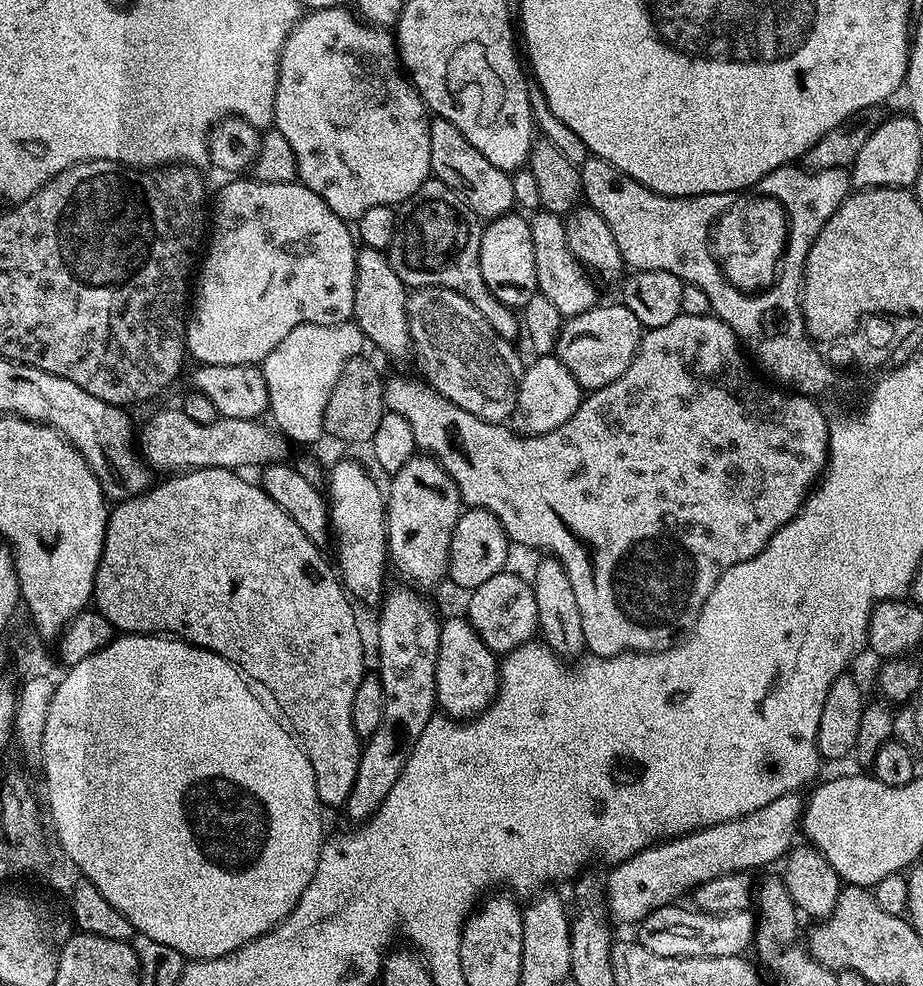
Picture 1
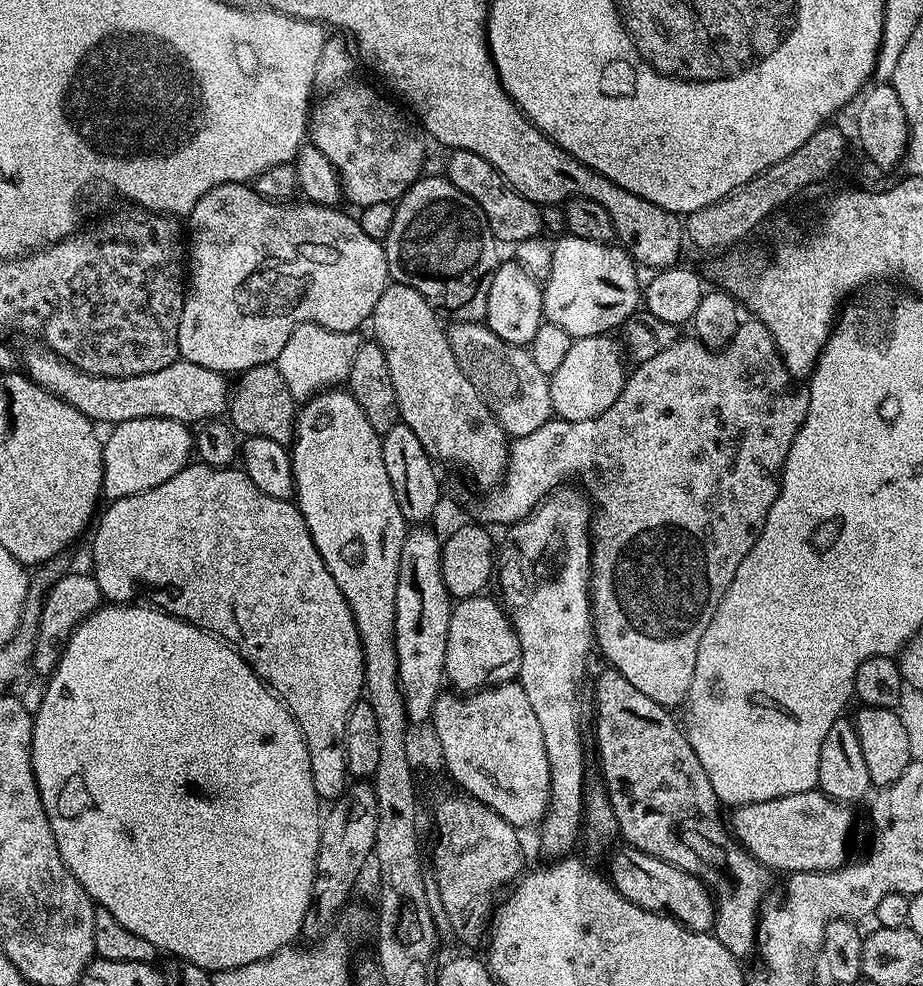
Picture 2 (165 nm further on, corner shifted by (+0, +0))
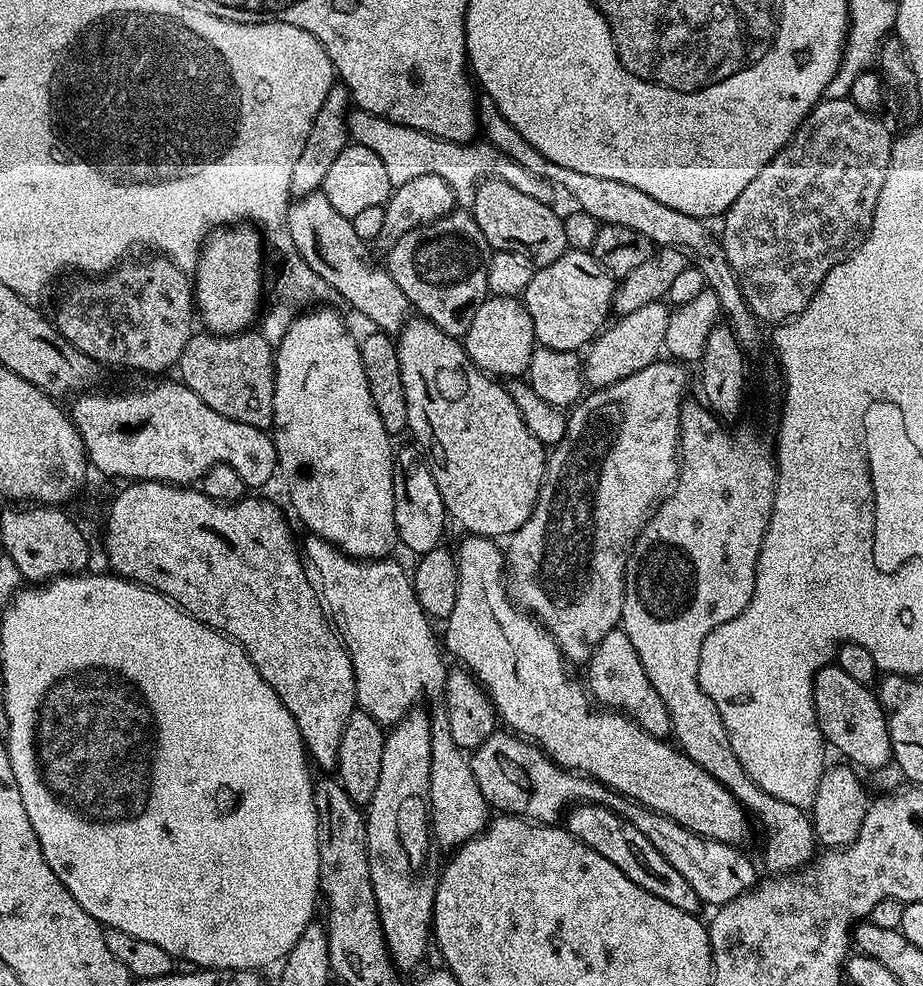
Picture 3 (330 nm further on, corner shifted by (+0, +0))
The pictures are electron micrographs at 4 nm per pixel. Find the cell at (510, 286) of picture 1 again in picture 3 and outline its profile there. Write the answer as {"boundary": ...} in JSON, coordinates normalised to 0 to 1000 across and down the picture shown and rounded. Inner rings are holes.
{"boundary":[[[530,299],[522,310],[518,310],[518,318],[514,318],[514,327],[509,327],[509,335],[502,341],[501,348],[507,362],[534,383],[567,382],[574,371],[576,357],[583,351],[579,327],[567,307],[558,300],[535,299]]]}

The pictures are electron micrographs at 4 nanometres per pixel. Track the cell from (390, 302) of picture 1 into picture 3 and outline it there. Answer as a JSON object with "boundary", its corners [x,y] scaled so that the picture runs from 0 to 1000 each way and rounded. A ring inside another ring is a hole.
{"boundary":[[[444,323],[438,328],[431,340],[428,342],[429,354],[431,355],[431,371],[436,375],[436,396],[440,396],[440,424],[442,425],[441,437],[446,438],[449,445],[455,449],[455,454],[460,458],[462,470],[470,489],[475,493],[475,500],[479,503],[484,522],[490,527],[494,526],[504,537],[504,541],[514,544],[528,544],[530,546],[549,546],[558,542],[574,525],[579,513],[583,509],[585,494],[589,488],[589,476],[592,474],[592,452],[574,440],[561,412],[557,408],[554,397],[549,392],[545,394],[541,384],[534,383],[528,377],[522,376],[507,362],[507,357],[503,354],[502,348],[493,341],[485,341],[475,331],[470,331],[458,323]]]}

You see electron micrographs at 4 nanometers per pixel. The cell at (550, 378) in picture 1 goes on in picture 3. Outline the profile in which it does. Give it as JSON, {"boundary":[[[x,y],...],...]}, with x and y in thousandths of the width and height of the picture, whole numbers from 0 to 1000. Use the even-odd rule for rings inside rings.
{"boundary":[[[710,304],[700,310],[696,310],[692,314],[687,314],[683,318],[672,320],[664,333],[662,331],[655,332],[636,354],[636,357],[638,356],[637,362],[635,360],[632,362],[631,372],[633,374],[634,386],[642,395],[655,394],[674,383],[678,383],[683,379],[687,379],[691,375],[696,375],[700,371],[704,371],[710,365],[716,364],[719,357],[722,327],[724,326],[725,315],[726,312],[723,307]]]}

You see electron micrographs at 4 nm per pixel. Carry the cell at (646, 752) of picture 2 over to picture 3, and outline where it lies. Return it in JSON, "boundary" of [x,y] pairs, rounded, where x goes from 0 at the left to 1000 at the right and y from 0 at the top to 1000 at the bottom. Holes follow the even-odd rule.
{"boundary":[[[667,636],[664,641],[657,643],[657,647],[652,647],[652,651],[648,651],[644,663],[637,668],[635,681],[635,697],[640,709],[650,713],[647,715],[675,722],[706,746],[719,748],[727,743],[728,729],[722,720],[722,712],[713,708],[713,700],[709,700],[704,688],[700,688],[691,659],[687,659],[683,647],[678,647],[675,636]]]}

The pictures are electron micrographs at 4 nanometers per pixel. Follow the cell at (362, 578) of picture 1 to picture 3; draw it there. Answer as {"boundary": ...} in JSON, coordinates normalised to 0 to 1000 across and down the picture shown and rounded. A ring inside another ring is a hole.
{"boundary":[[[342,310],[330,314],[321,322],[321,326],[310,335],[310,343],[298,350],[299,390],[297,391],[297,424],[293,441],[299,449],[299,465],[302,478],[308,479],[308,487],[312,490],[312,503],[316,506],[316,515],[321,523],[335,537],[337,543],[358,550],[363,556],[374,560],[376,564],[385,564],[392,568],[406,568],[421,563],[425,555],[430,555],[431,549],[427,529],[428,501],[425,465],[426,443],[421,442],[418,432],[414,432],[414,424],[410,424],[410,416],[405,412],[405,404],[401,404],[401,391],[397,387],[397,375],[392,375],[392,359],[387,342],[381,342],[379,334],[373,330],[373,325],[364,316],[359,316],[355,310]]]}

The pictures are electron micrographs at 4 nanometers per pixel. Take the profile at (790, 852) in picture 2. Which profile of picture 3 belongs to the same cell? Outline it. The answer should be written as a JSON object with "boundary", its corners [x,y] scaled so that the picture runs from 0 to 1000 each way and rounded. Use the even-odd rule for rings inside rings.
{"boundary":[[[510,542],[502,545],[504,548],[498,553],[493,553],[494,573],[496,574],[496,606],[492,611],[492,619],[485,624],[483,632],[480,634],[481,645],[479,641],[479,653],[483,658],[486,666],[494,665],[493,672],[502,675],[506,681],[515,686],[520,697],[529,703],[533,714],[537,718],[538,727],[544,731],[547,739],[554,740],[558,745],[574,751],[581,755],[594,766],[601,775],[606,775],[609,779],[614,779],[625,785],[640,787],[648,794],[654,795],[662,799],[664,803],[672,804],[673,807],[679,807],[683,811],[691,811],[698,815],[706,824],[717,826],[722,830],[730,830],[730,834],[735,834],[739,838],[743,838],[752,846],[761,846],[765,850],[774,850],[778,854],[787,854],[798,858],[805,857],[806,851],[810,848],[810,836],[813,837],[813,829],[806,823],[806,818],[800,813],[800,809],[795,809],[795,805],[791,805],[791,801],[787,801],[787,797],[782,797],[782,793],[778,793],[769,785],[765,785],[765,781],[761,781],[761,777],[756,777],[743,764],[737,762],[736,758],[729,757],[723,749],[714,746],[706,746],[700,740],[696,740],[696,736],[691,736],[681,726],[676,725],[671,720],[646,720],[650,722],[637,722],[637,714],[639,715],[639,703],[632,693],[628,694],[619,686],[616,674],[613,672],[611,665],[607,661],[606,655],[600,651],[600,647],[589,638],[588,633],[584,629],[577,627],[573,622],[564,619],[557,612],[554,604],[548,599],[548,564],[536,547],[528,544],[514,544]]]}

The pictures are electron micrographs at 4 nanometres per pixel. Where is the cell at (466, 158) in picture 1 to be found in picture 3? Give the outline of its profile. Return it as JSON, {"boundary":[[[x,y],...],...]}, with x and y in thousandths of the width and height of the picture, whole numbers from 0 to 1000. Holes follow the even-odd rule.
{"boundary":[[[528,182],[516,190],[509,214],[534,254],[560,256],[574,262],[577,269],[588,270],[616,255],[608,216],[602,216],[600,212],[598,207],[583,205],[583,201],[566,197],[548,185]]]}

